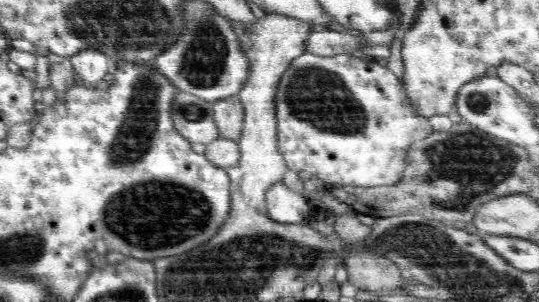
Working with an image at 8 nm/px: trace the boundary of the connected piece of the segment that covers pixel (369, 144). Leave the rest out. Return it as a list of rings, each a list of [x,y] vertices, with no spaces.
[[[304,53],[294,58],[281,78],[275,97],[278,150],[289,170],[310,172],[327,186],[373,187],[394,185],[409,162],[408,148],[432,134],[428,118],[416,113],[403,82],[375,60],[361,55],[317,56]]]

